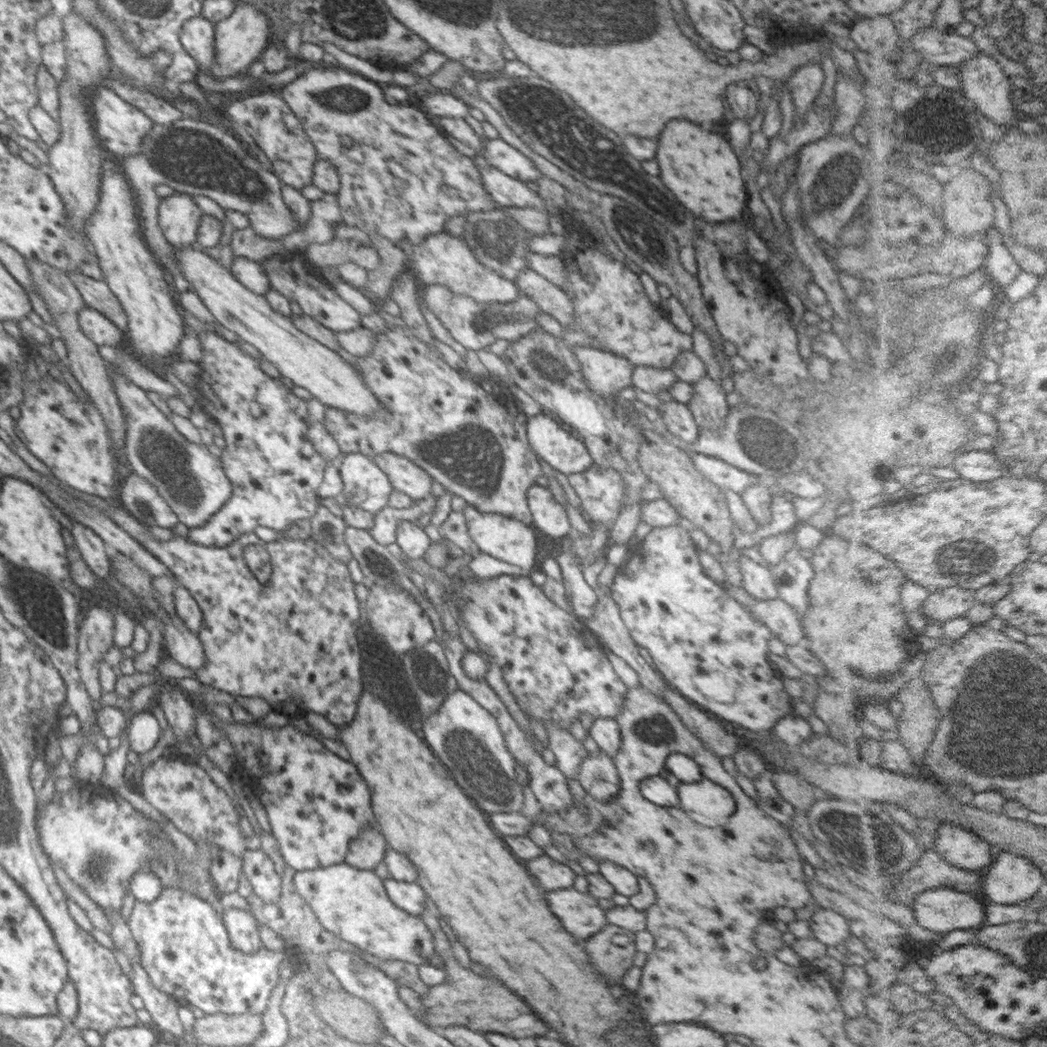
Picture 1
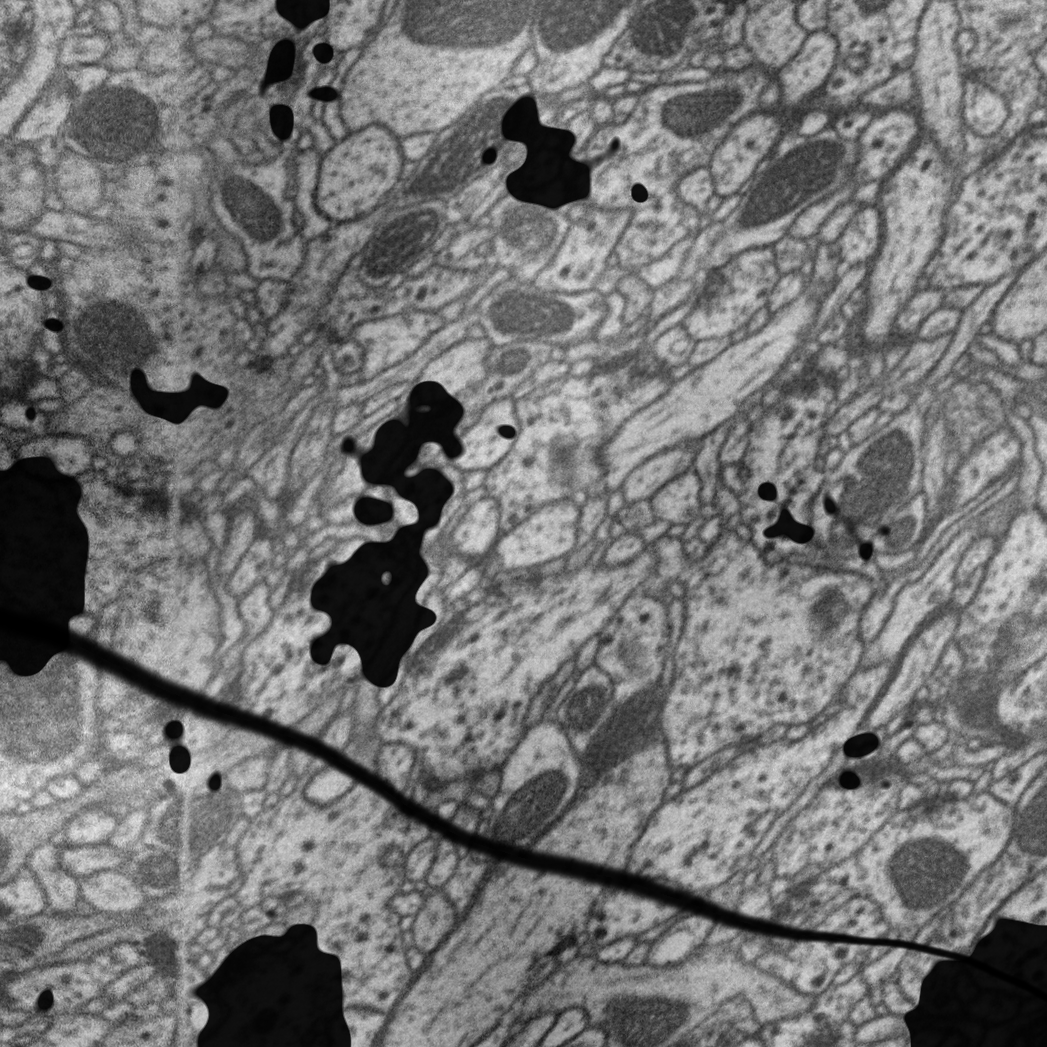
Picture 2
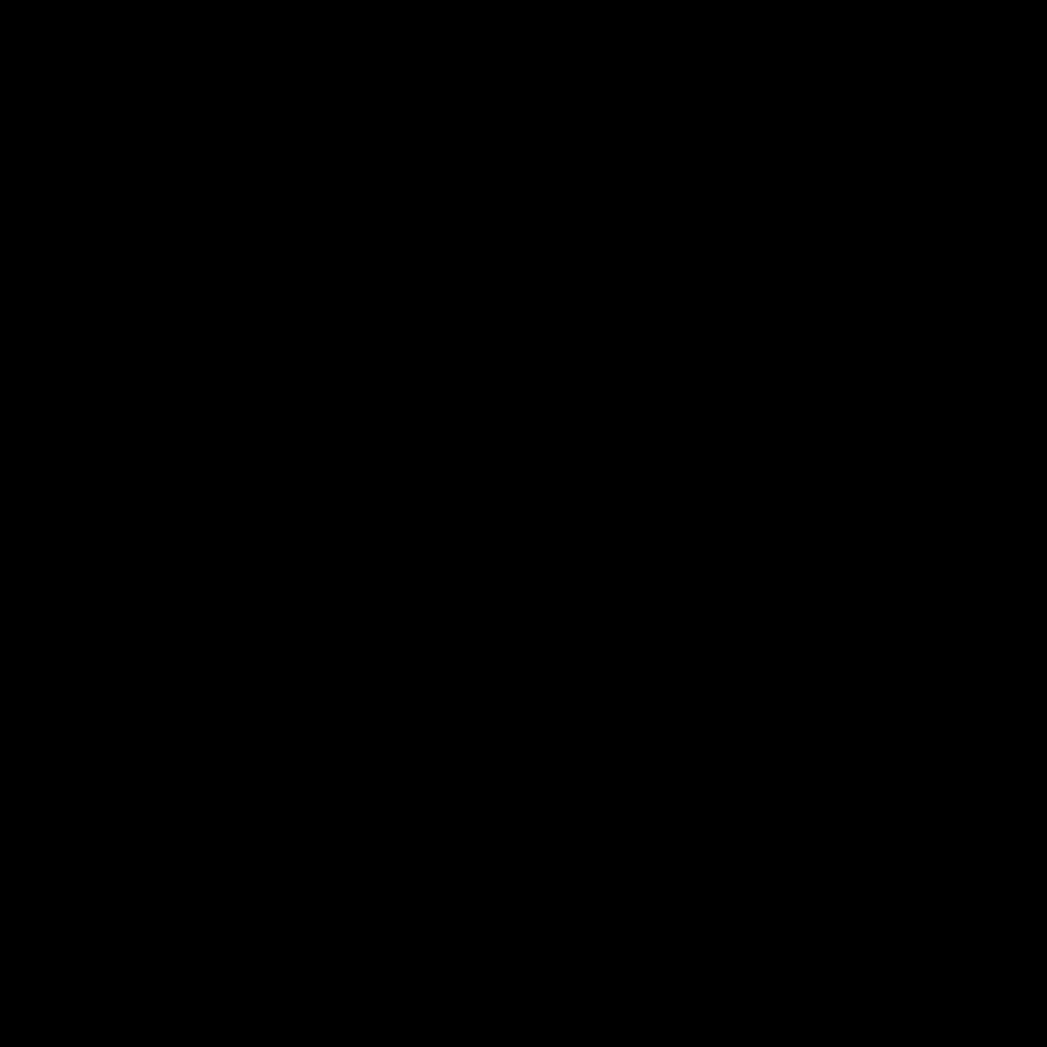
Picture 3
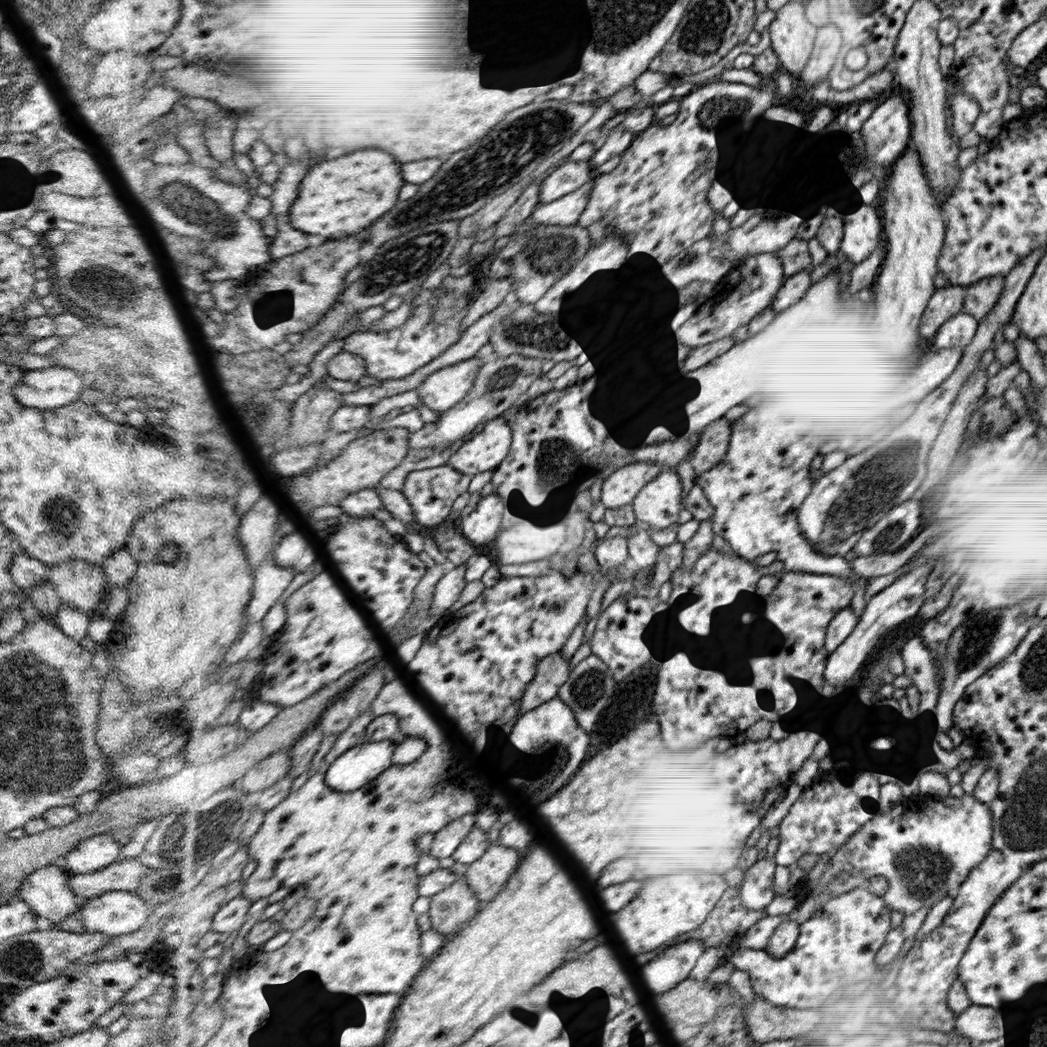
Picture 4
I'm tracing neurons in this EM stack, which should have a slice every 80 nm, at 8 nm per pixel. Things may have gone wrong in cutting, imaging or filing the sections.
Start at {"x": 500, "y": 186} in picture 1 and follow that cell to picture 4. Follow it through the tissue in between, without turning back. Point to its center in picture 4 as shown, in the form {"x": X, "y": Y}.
{"x": 566, "y": 210}

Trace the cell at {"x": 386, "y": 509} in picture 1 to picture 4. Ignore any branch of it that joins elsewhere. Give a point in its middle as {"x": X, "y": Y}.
{"x": 641, "y": 549}

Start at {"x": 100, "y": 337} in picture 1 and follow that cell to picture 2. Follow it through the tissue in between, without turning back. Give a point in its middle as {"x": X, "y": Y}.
{"x": 944, "y": 321}

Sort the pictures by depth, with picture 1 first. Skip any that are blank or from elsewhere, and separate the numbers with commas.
1, 4, 2

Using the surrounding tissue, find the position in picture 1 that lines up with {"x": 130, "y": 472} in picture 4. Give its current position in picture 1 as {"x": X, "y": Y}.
{"x": 904, "y": 528}

